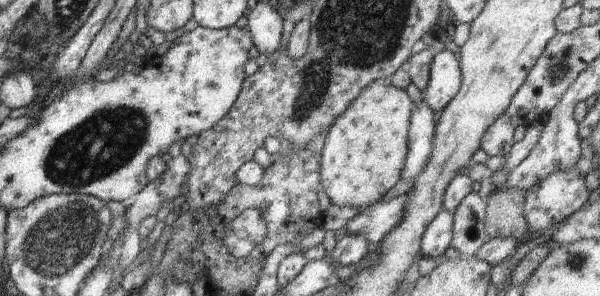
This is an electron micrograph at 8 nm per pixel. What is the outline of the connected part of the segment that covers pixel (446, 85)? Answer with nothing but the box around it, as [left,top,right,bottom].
[422,50,462,114]

